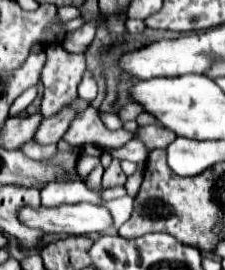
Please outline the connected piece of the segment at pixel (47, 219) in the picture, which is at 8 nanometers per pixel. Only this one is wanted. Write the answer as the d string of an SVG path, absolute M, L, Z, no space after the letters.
M63 204L55 208L39 206L33 210L31 206L23 206L19 210L21 222L29 228L43 230L45 234L53 234L59 238L89 234L89 232L109 232L111 230L111 214L103 206L95 204Z

